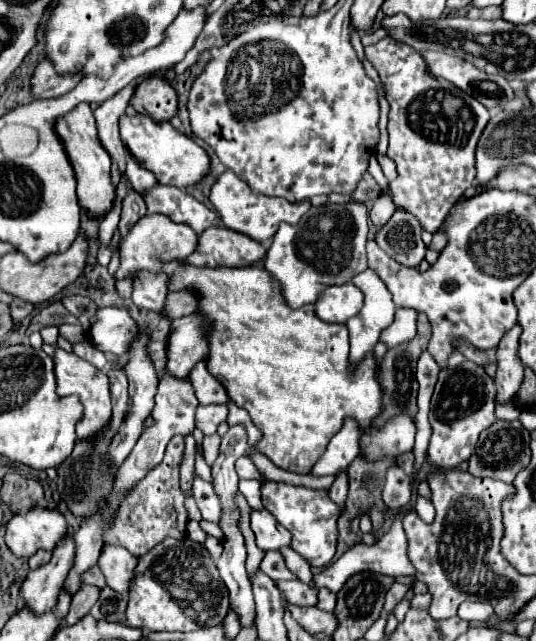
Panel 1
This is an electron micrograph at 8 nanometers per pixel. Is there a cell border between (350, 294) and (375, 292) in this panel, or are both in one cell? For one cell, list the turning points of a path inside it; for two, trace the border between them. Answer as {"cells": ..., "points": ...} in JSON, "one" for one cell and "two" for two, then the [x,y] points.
{"cells":"two","points":[[346,324],[350,318],[360,313],[360,310],[362,309],[365,303],[364,292],[353,282]]}

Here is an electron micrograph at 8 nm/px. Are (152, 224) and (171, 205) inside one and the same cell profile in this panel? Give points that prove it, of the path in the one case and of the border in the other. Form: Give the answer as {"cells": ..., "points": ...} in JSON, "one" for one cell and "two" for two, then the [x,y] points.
{"cells":"two","points":[[147,214],[159,213],[166,215],[166,217],[169,217],[176,223],[190,225],[199,234]]}

